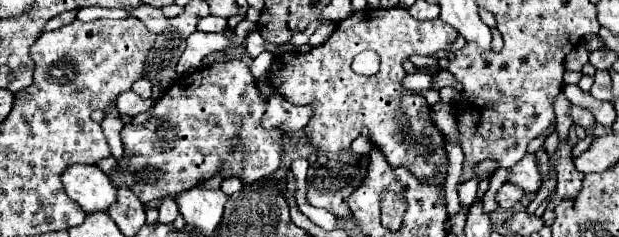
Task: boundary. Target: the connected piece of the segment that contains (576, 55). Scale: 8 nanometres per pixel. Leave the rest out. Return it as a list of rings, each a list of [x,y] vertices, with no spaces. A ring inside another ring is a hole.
[[[575,46],[565,58],[565,68],[567,70],[581,70],[581,66],[587,64],[587,60],[589,60],[589,50],[585,50],[583,46]]]

